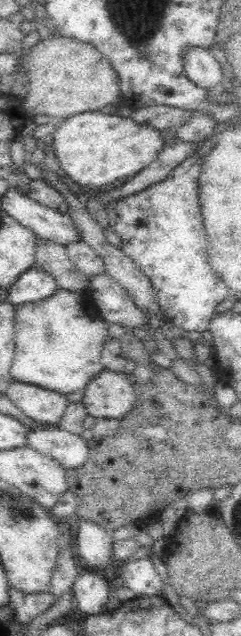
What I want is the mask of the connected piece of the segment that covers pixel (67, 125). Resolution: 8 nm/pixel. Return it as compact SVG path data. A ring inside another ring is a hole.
M85 111L59 121L49 141L56 160L71 183L75 183L75 188L92 189L135 175L155 161L165 147L161 131L137 123L131 116L120 117L99 111Z

